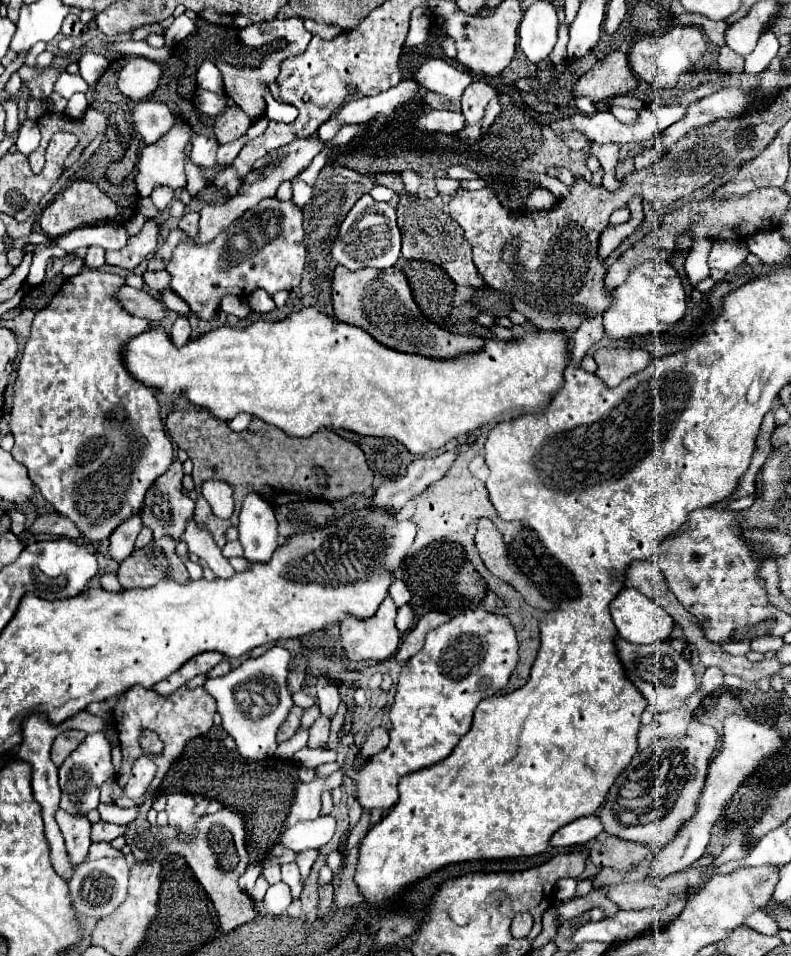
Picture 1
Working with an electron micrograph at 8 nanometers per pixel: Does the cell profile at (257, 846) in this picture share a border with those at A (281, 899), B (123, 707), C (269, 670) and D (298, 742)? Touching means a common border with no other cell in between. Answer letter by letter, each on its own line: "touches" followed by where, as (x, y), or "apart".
A: apart
B: touches (185, 747)
C: touches (253, 759)
D: touches (282, 758)

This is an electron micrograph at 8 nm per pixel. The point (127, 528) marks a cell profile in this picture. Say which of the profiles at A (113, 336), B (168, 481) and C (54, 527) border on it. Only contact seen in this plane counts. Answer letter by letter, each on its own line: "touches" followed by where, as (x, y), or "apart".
A: touches (122, 522)
B: touches (141, 521)
C: apart

